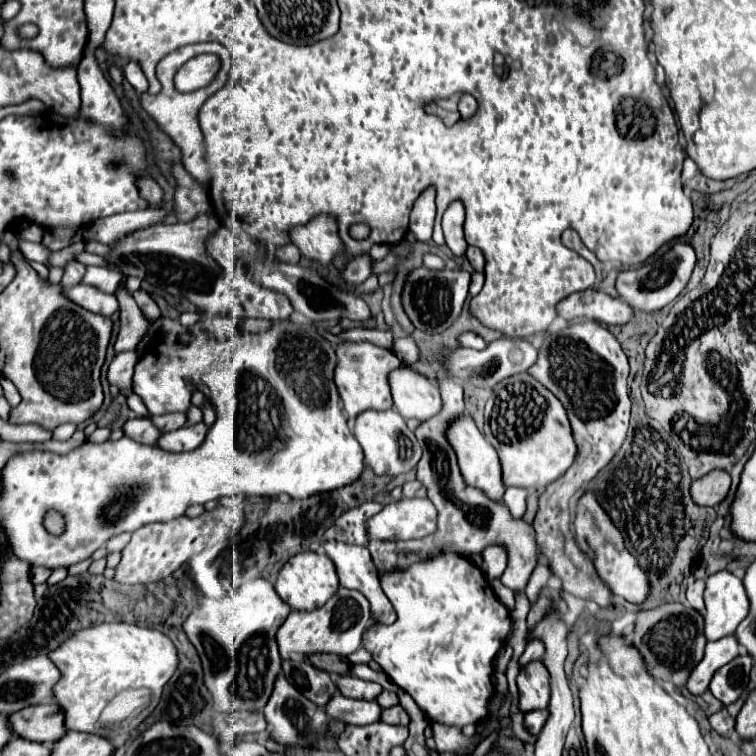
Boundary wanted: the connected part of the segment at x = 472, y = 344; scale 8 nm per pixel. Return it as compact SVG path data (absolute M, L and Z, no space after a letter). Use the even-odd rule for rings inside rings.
M465 332L460 335L459 342L462 347L473 348L476 350L483 350L486 348L487 343L481 337L473 335L473 332Z

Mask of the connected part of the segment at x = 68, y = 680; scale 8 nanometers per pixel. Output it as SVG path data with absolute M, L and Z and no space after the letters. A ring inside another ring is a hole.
M101 623L81 629L51 651L49 659L61 671L61 679L53 687L53 697L65 713L65 727L83 733L95 733L101 711L119 691L145 687L155 701L161 695L161 687L177 669L177 649L171 639L157 629L131 623Z

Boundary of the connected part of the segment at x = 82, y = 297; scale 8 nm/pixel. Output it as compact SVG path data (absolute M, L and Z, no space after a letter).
M89 285L69 287L69 289L63 291L63 295L71 303L75 303L75 305L79 305L79 307L91 311L91 313L97 313L97 315L111 317L119 309L115 295L105 295L103 291L97 291L95 287L89 287Z

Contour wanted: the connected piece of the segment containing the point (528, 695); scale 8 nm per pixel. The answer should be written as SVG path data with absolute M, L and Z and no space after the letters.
M533 661L521 667L517 677L519 687L519 709L547 709L549 705L549 673L541 661Z

